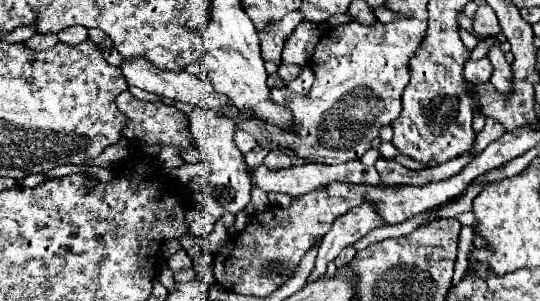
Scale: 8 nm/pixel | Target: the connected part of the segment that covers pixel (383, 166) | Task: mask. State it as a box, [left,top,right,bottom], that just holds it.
[375,157,411,185]

